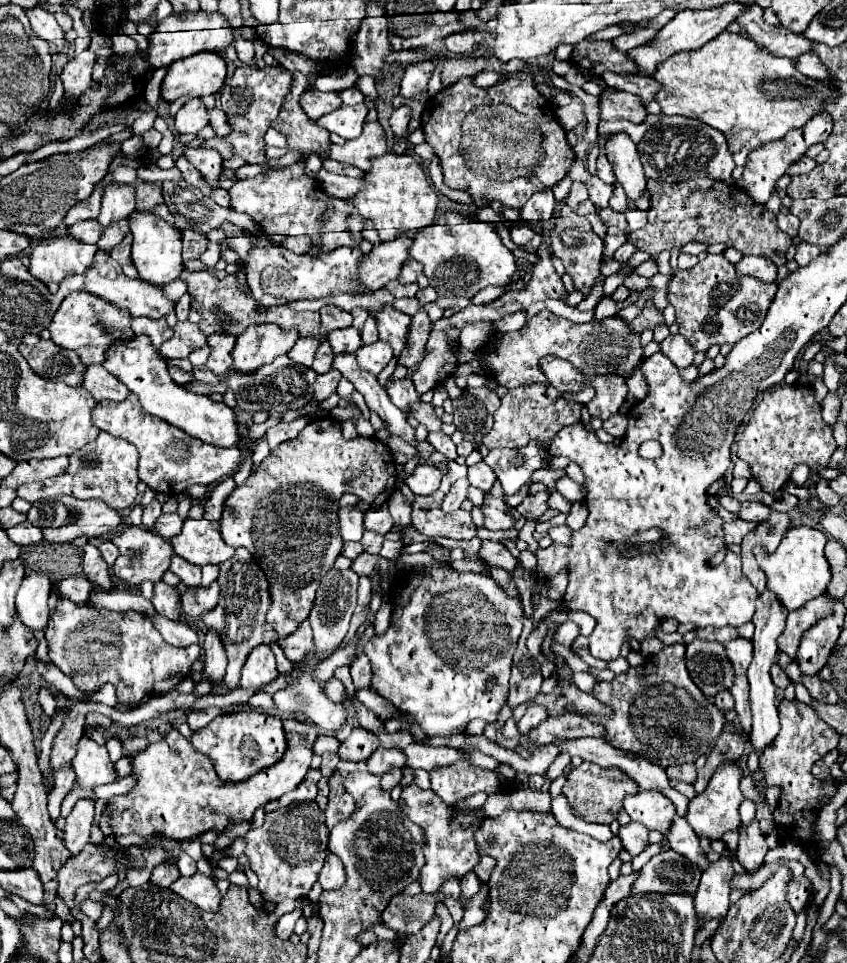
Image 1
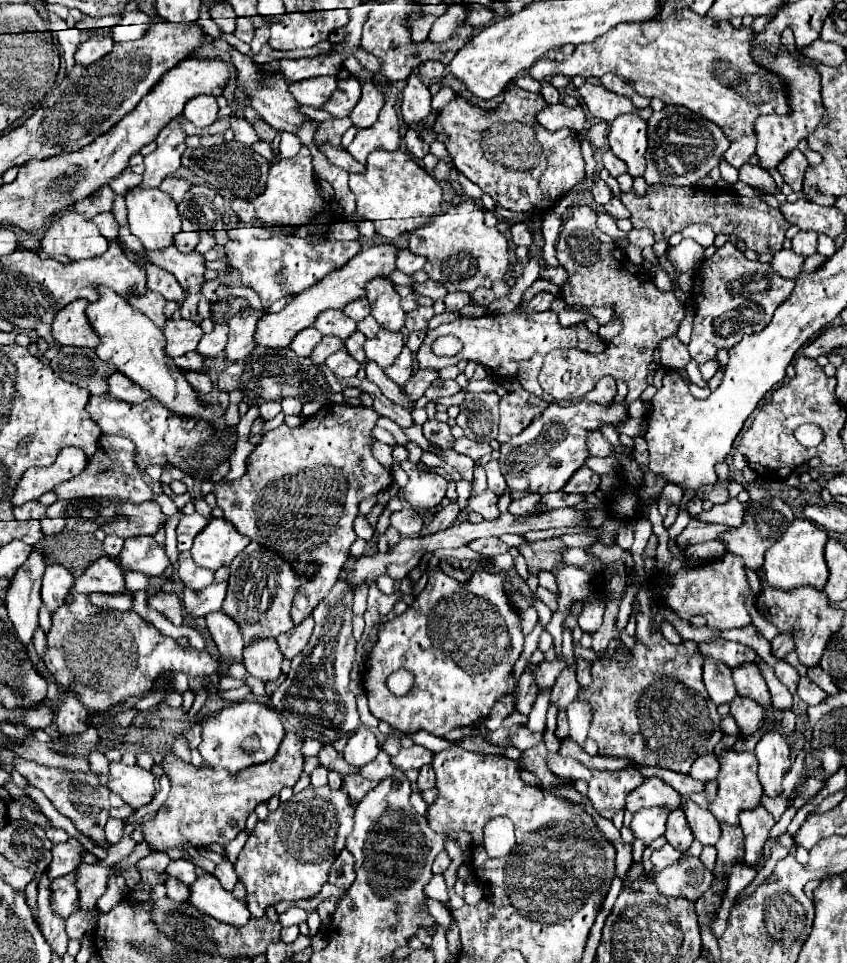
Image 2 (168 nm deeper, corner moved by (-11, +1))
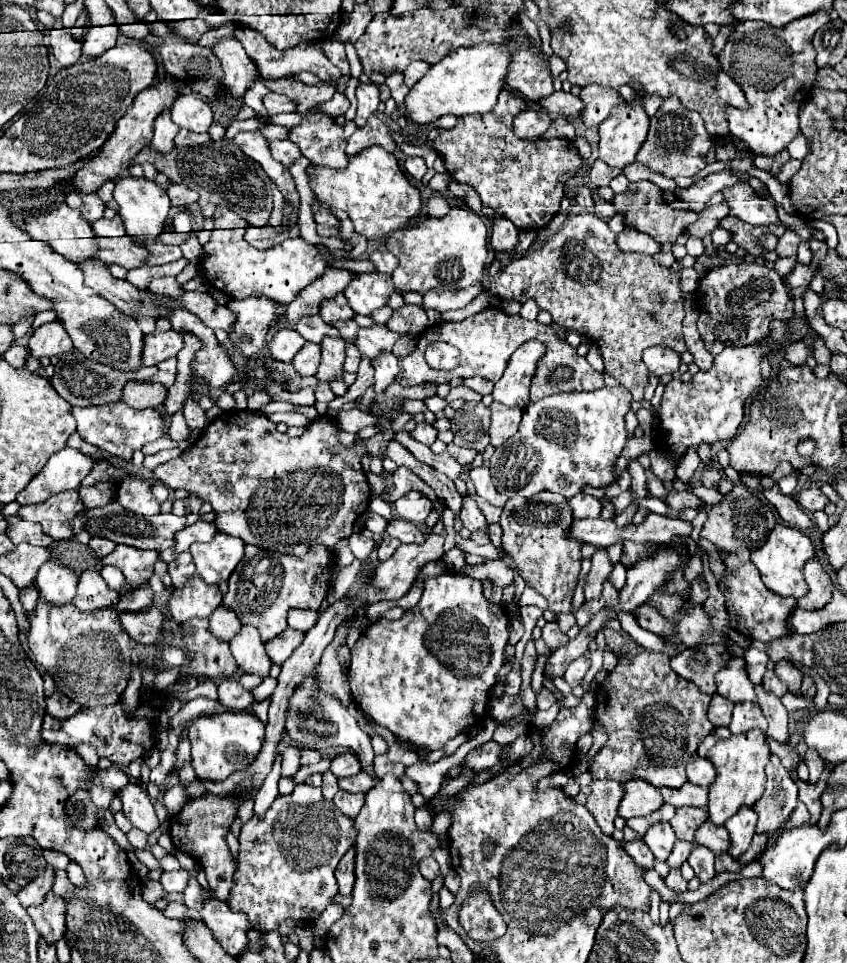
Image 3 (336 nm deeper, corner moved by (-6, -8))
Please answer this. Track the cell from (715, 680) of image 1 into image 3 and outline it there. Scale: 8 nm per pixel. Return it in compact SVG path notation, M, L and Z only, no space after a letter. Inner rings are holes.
M715 694L709 706L709 720L713 722L713 726L729 726L731 712L733 712L733 702L727 702L727 698Z

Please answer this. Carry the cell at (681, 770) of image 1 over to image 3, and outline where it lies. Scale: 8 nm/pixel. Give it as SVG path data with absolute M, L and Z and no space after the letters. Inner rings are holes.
M691 758L691 762L687 762L687 780L691 784L709 788L713 778L715 778L715 770L707 758Z

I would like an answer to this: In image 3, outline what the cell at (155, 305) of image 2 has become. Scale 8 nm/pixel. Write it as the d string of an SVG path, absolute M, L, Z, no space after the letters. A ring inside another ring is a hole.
M79 260L77 266L85 274L85 284L109 300L117 310L127 316L135 316L141 308L139 304L139 288L131 286L127 280L117 280L111 276L109 268L103 262L95 260Z

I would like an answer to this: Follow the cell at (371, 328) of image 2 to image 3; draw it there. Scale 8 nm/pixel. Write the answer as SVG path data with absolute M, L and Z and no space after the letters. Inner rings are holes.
M351 320L351 322L333 322L333 326L341 330L339 334L343 334L343 338L345 338L347 342L353 342L353 338L355 338L355 334L357 334L357 330L359 330L359 326L355 324L355 320Z

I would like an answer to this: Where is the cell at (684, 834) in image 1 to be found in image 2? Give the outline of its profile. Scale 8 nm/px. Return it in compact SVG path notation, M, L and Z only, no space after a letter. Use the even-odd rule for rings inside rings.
M676 809L668 815L668 823L666 823L666 833L664 837L668 839L670 845L674 845L680 853L686 853L694 841L692 831L688 829L688 821L684 817L682 809Z

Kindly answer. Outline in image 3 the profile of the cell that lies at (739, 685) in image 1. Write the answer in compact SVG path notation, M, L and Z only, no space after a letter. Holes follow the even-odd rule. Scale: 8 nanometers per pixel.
M727 648L727 654L729 654L729 660L725 662L725 666L715 674L715 682L717 682L717 692L731 700L731 702L757 702L755 698L755 692L753 692L753 684L751 680L747 678L747 672L745 672L745 662L743 662L743 656L737 656L733 654L729 648Z

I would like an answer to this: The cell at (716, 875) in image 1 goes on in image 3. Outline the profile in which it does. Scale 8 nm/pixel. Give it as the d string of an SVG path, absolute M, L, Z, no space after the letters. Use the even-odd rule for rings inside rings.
M711 820L703 822L699 830L695 830L695 842L707 846L715 854L723 854L729 848L729 834L725 826L715 826Z

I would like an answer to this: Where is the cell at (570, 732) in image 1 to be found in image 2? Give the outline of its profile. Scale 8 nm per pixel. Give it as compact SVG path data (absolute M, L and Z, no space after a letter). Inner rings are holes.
M522 727L522 729L510 739L510 745L516 747L516 749L520 749L520 751L526 751L526 749L536 747L536 745L540 745L540 743L544 743L544 731L532 733L528 727Z

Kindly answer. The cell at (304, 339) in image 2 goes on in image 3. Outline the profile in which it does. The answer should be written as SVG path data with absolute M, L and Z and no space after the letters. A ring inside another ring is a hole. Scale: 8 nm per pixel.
M277 330L273 338L267 342L267 348L269 348L271 358L281 360L281 362L291 362L303 344L305 344L305 338L299 332Z

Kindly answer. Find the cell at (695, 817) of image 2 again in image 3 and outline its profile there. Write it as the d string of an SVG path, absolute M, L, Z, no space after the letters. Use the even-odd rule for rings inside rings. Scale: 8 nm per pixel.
M695 846L695 850L691 852L689 860L687 860L695 872L695 876L701 880L701 882L709 882L713 876L715 876L715 868L713 868L713 862L715 862L715 854L703 846Z

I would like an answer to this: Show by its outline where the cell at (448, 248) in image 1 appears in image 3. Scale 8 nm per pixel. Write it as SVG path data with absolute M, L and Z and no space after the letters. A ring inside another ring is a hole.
M451 208L445 216L425 216L417 226L395 230L387 238L387 250L399 258L399 266L391 278L399 294L427 290L461 290L481 284L487 260L487 228L485 222L469 208Z

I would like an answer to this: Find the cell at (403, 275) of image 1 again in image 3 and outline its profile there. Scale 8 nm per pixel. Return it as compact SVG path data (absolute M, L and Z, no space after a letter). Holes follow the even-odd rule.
M375 250L373 254L369 254L367 258L375 268L377 272L381 274L391 274L395 268L397 268L397 258L389 252L389 250Z

